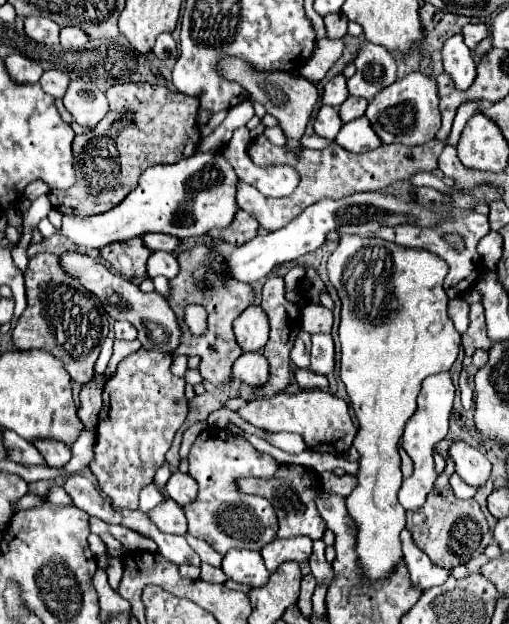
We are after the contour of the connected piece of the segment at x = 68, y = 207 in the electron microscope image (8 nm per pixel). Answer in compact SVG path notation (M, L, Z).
M150 83L112 85L106 95L110 101L110 111L106 113L106 117L94 129L90 129L84 135L76 135L74 139L72 147L76 155L76 185L66 191L48 193L52 207L60 209L60 213L64 215L90 217L90 215L106 213L112 207L116 207L138 185L138 177L146 167L158 163L176 163L180 159L194 155L198 149L200 133L196 125L196 115L200 103L192 95L174 93L166 87L150 85Z

